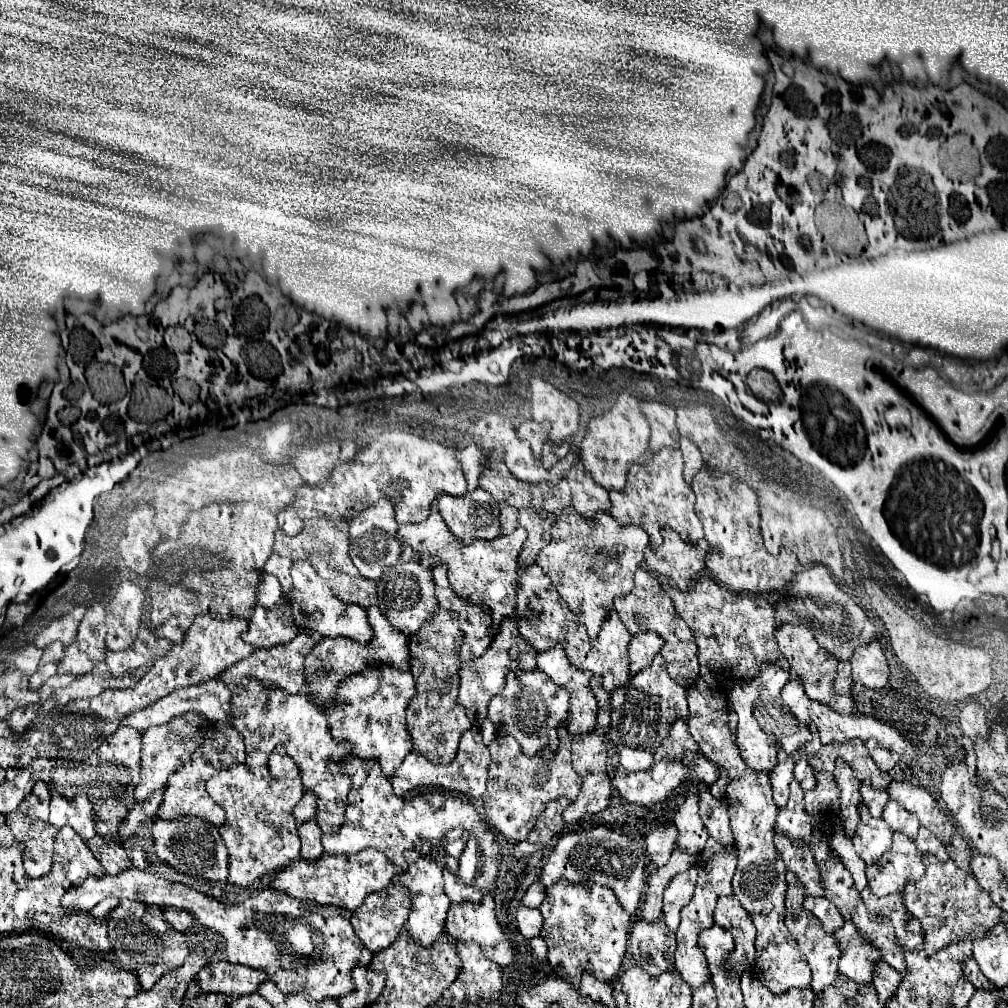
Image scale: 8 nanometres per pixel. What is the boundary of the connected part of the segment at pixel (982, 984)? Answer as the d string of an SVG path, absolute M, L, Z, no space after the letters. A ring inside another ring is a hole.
M970 958L970 960L966 960L964 962L964 966L962 966L962 970L964 970L964 976L976 986L976 988L980 988L980 990L986 990L986 992L990 992L990 990L994 990L994 984L980 972L980 966L976 964L976 960L974 958Z

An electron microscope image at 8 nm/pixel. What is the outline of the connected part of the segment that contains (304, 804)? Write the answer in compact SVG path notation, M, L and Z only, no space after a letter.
M306 792L304 798L302 798L302 802L300 802L300 806L294 808L294 818L296 818L298 824L308 822L308 820L314 820L314 812L316 812L314 810L314 804L316 804L316 798L312 798L310 792Z

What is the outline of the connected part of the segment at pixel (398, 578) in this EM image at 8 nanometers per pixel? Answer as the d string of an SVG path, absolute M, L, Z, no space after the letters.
M406 562L384 570L378 582L378 608L386 616L386 620L400 632L408 636L418 632L422 622L430 620L432 614L438 610L438 602L434 598L432 568L426 568L420 562Z

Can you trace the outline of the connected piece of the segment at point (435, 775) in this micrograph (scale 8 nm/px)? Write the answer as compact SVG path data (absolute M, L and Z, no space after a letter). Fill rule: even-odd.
M470 728L462 734L458 754L448 766L436 766L424 756L410 752L408 758L402 762L402 766L392 776L392 788L398 796L406 796L408 790L414 790L418 786L440 786L446 790L456 790L462 794L468 794L472 798L480 798L486 790L486 778L488 778L488 764L490 764L490 752L482 742L482 734L478 728Z

